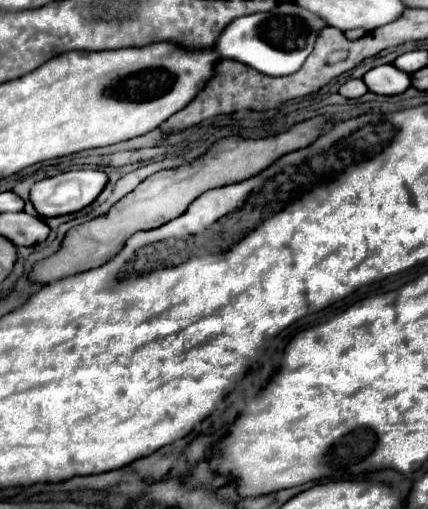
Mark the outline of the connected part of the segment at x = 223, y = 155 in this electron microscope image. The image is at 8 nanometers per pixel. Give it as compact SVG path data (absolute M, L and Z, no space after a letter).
M318 116L318 118L306 120L306 122L294 124L290 130L286 130L282 134L276 134L270 138L260 138L260 140L242 140L238 136L222 138L204 156L196 158L194 162L184 164L174 170L162 170L162 172L148 176L142 184L138 184L136 190L132 190L128 196L124 196L120 202L116 202L108 214L94 218L90 222L84 222L80 226L74 226L66 234L62 248L56 254L52 254L50 258L46 258L34 266L34 270L30 272L30 280L48 284L48 282L54 282L54 280L60 280L60 278L66 278L72 274L80 274L80 272L106 264L124 248L124 242L132 234L136 234L140 230L158 228L158 226L170 222L172 218L184 214L184 210L190 206L190 202L194 202L202 192L246 180L254 174L262 172L264 166L270 166L272 162L276 162L276 158L280 158L292 150L300 150L300 148L308 146L310 142L316 140L316 136L322 134L324 120L326 118Z

